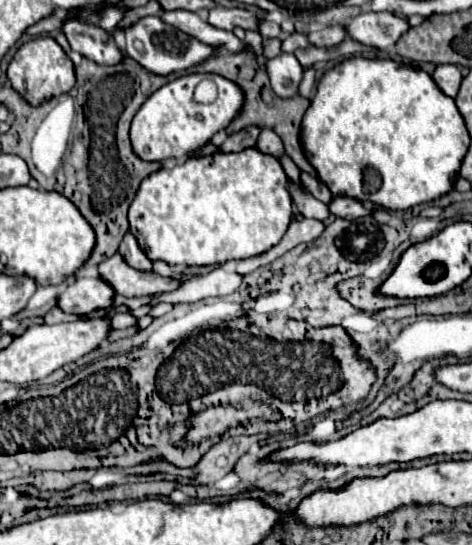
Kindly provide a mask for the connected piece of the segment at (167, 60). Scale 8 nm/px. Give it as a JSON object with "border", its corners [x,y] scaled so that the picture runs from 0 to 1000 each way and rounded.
{"border":[[[341,31],[294,35],[286,46],[265,53],[265,72],[269,72],[265,97],[278,108],[286,108],[290,116],[299,116],[307,127],[316,127],[320,134],[333,134],[333,138],[358,138],[358,134],[371,134],[371,130],[388,130],[405,119],[417,119],[417,116],[434,112],[451,97],[460,97],[456,86],[422,79],[405,64],[392,64],[388,57],[371,53],[367,46],[345,42]]]}

